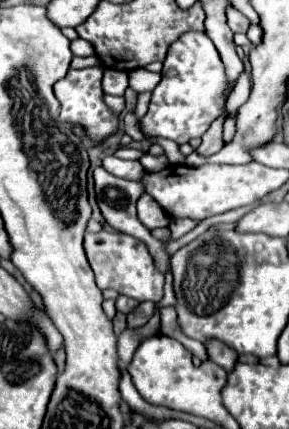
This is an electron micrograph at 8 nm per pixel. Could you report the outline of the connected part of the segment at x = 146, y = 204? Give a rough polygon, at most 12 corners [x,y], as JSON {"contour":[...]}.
{"contour":[[143,193],[137,215],[147,229],[167,227],[169,215]]}

